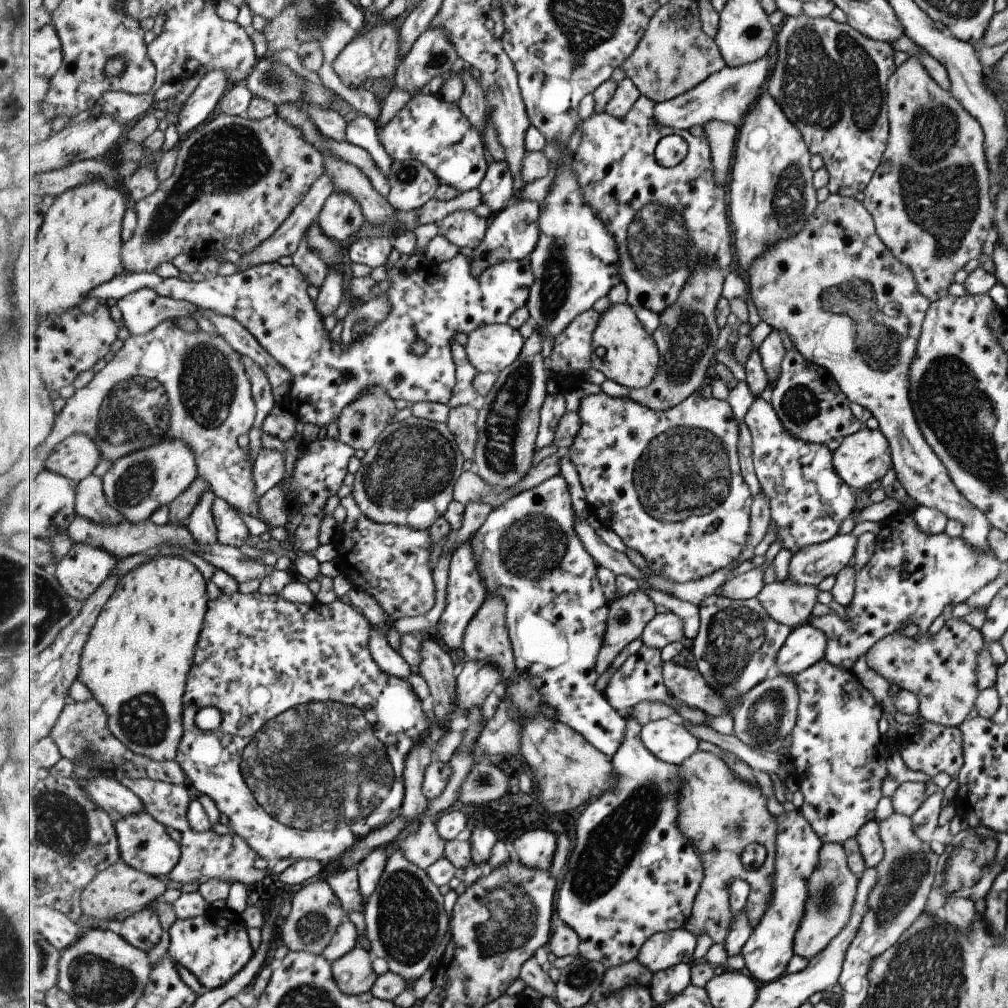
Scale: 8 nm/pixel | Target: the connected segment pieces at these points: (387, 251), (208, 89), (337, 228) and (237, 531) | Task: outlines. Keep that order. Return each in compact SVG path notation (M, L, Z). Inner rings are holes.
M381 235L361 237L350 246L349 251L353 262L365 264L371 268L385 267L393 252L393 239Z
M216 70L206 74L191 96L177 110L178 123L175 128L181 140L211 116L211 112L217 108L229 88L228 74L225 71Z
M335 191L318 216L324 233L339 243L349 243L366 224L359 202L350 194Z
M216 498L213 514L218 528L218 542L234 547L248 544L249 530L247 524L241 520L236 508L225 499Z

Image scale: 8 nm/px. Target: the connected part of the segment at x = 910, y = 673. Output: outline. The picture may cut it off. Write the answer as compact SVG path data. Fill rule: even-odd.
M950 617L933 635L928 635L927 631L919 632L914 637L905 637L898 631L885 635L870 646L864 656L867 666L873 668L877 679L891 680L899 689L911 691L917 697L917 713L921 719L944 727L956 727L965 720L979 693L976 687L976 655L983 647L985 644L979 629L957 617Z

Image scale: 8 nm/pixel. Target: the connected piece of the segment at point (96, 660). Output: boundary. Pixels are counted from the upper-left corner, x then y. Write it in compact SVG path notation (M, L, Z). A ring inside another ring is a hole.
M182 556L147 561L123 575L99 615L85 645L78 680L104 706L109 728L135 754L154 761L175 761L186 732L185 694L210 599L205 576Z

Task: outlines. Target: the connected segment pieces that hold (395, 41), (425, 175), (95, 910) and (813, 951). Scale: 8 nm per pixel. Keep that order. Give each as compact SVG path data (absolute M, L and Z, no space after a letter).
M390 22L382 26L375 26L370 31L364 32L351 41L334 62L334 71L347 85L361 87L367 80L375 81L381 77L387 77L390 85L394 86L396 70L401 62L402 50L400 47L400 28L392 26Z
M420 160L394 161L390 168L391 190L386 196L397 211L416 211L425 206L441 183Z
M121 860L113 866L100 872L91 884L82 892L82 909L84 914L93 916L94 919L115 918L125 912L139 912L147 906L151 906L153 901L161 898L163 892L167 890L167 884L161 882L156 876L137 870Z
M822 843L818 859L806 882L807 896L803 914L793 935L792 951L808 960L823 950L827 943L847 924L856 895L858 876L846 865L842 843Z

